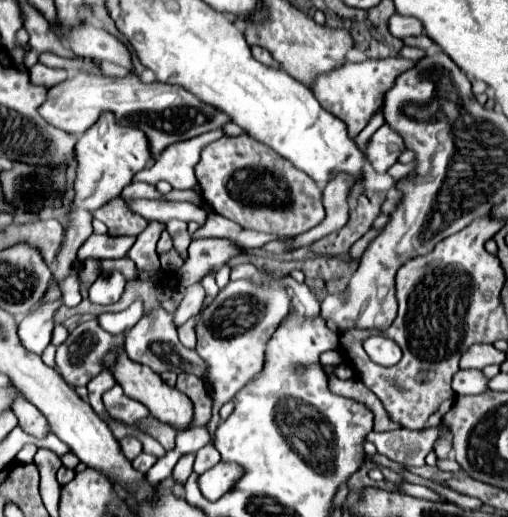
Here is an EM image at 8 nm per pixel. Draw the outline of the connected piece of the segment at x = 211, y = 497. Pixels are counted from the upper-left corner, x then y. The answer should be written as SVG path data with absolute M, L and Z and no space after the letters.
M232 463L214 465L204 475L198 477L202 495L208 501L218 501L226 491L230 491L230 487L240 477L240 473L242 473L242 469L238 469L238 465L232 465Z

